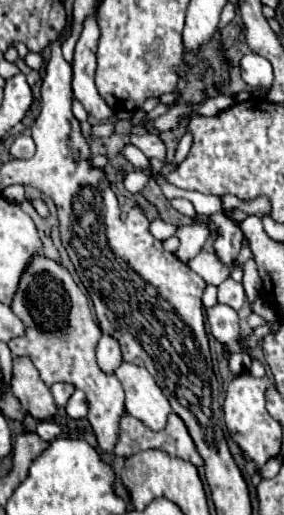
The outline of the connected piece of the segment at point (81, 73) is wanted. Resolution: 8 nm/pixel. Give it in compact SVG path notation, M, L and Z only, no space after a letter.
M96 17L86 19L86 27L76 43L74 61L72 61L72 91L74 97L84 105L88 115L98 121L106 121L114 115L114 109L100 97L94 85L94 71L96 71L96 43L100 31L96 25Z

